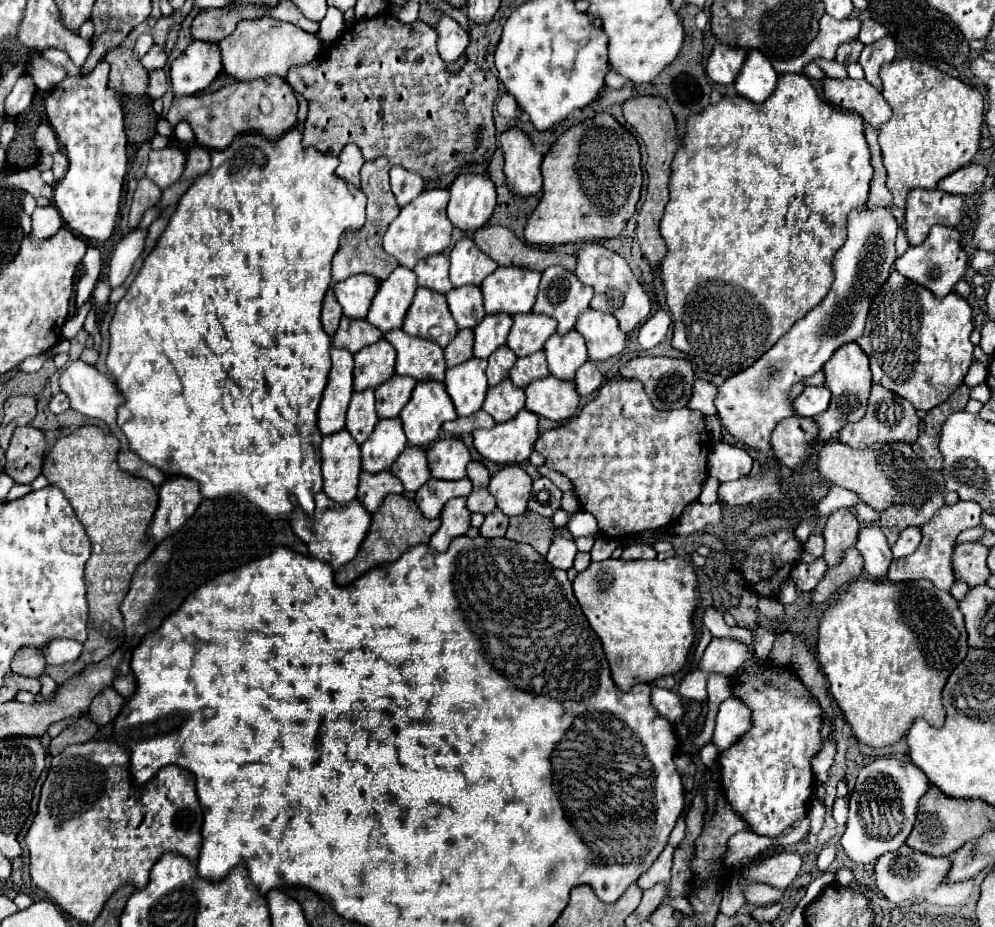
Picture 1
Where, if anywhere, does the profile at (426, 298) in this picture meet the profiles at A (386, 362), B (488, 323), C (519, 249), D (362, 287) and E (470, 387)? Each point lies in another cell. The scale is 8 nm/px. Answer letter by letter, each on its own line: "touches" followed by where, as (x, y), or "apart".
A: apart
B: apart
C: apart
D: apart
E: apart

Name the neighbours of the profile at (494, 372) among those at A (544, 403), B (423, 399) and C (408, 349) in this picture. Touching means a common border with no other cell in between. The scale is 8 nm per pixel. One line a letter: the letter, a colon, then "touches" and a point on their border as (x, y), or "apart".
A: apart
B: apart
C: apart

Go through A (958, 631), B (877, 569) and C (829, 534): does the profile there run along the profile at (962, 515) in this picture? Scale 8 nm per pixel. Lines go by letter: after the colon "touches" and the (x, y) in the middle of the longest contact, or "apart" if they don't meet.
A: touches (919, 579)
B: touches (888, 570)
C: apart

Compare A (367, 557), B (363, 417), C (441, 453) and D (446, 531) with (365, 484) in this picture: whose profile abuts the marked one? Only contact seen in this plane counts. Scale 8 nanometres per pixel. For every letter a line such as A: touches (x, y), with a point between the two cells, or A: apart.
A: touches (384, 498)
B: apart
C: apart
D: apart

